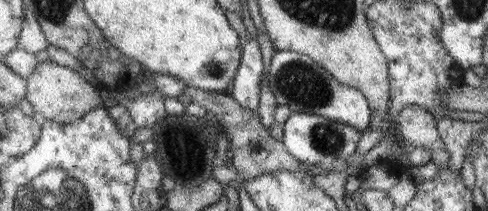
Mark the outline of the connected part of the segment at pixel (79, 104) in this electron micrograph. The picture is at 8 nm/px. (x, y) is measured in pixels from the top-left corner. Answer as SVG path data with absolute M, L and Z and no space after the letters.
M50 60L39 62L27 78L26 100L34 107L36 116L58 124L72 124L92 109L104 106L97 84L89 83L71 68Z

